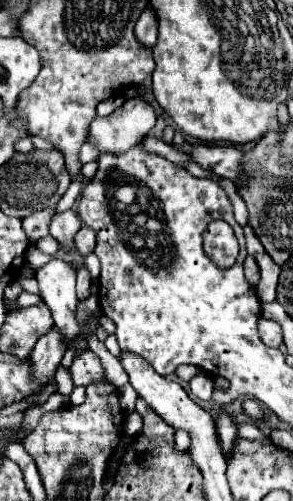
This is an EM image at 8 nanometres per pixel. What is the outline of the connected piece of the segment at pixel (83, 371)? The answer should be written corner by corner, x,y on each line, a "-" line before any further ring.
84,351
80,357
74,359
70,367
70,375
72,375
74,387
86,387
92,381
104,379
104,367
98,355
94,355
92,351

